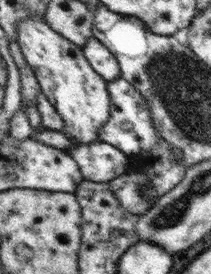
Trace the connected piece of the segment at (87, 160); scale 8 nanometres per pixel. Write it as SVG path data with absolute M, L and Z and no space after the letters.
M104 141L78 145L68 152L78 163L83 178L94 183L109 184L117 176L131 171L133 158Z

